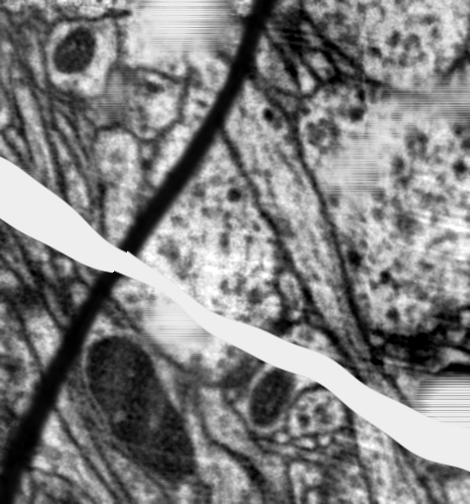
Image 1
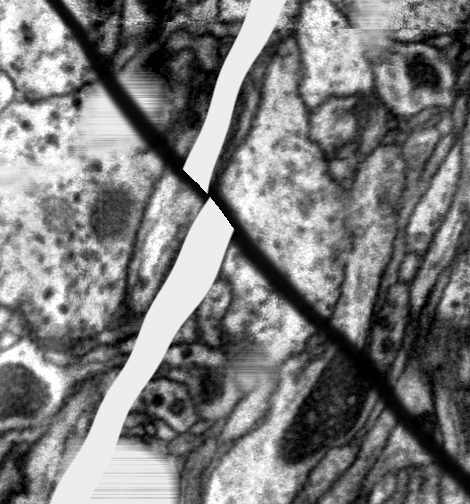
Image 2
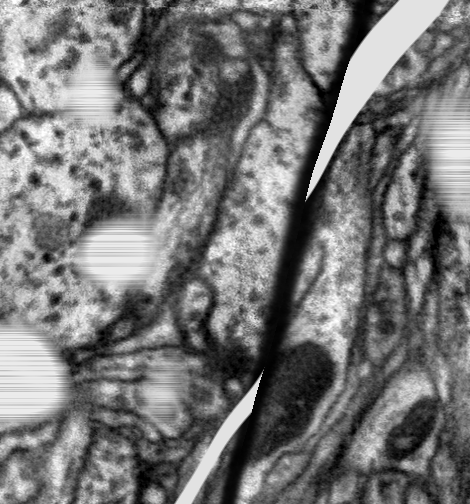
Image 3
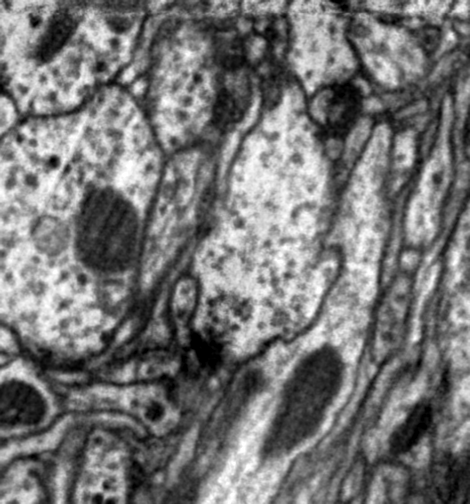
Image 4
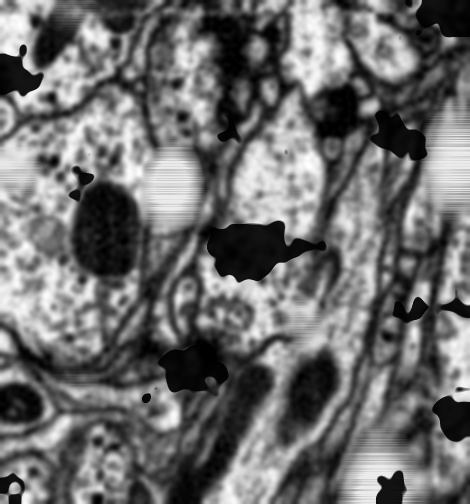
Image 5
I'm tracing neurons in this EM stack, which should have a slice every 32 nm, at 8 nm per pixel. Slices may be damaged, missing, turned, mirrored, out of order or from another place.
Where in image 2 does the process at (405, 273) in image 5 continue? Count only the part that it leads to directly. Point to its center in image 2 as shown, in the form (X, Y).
(409, 267)

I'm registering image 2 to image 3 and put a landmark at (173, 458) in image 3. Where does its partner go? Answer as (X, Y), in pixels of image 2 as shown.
(181, 451)

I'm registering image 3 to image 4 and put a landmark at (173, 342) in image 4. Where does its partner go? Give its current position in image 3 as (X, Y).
(187, 342)

